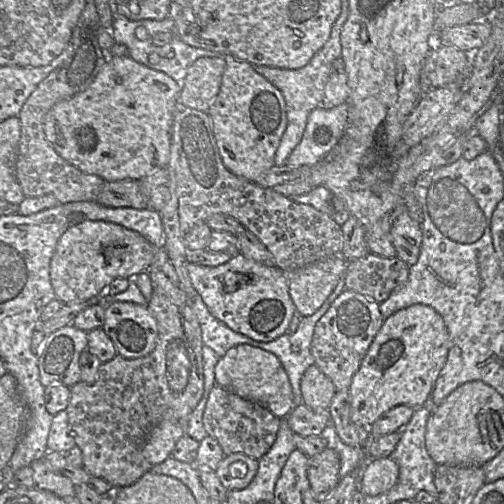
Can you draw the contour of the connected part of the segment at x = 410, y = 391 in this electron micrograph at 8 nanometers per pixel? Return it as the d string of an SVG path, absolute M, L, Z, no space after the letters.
M415 304L384 320L348 390L352 421L370 428L384 413L397 406L407 405L416 409L430 404L435 382L447 360L448 346L449 334L443 317L431 306Z

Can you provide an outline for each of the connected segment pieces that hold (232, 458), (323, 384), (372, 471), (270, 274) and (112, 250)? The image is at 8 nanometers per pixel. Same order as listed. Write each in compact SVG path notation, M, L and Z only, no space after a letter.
M242 453L226 455L214 471L228 490L242 490L249 486L259 469L259 460Z
M314 364L301 379L302 404L315 411L326 411L336 393L332 381Z
M388 458L370 459L360 476L360 490L365 496L377 496L389 491L398 480L399 467Z
M239 253L216 267L187 262L186 269L209 312L233 331L259 342L271 342L289 329L296 307L288 292L287 274L276 266L268 267Z
M84 220L71 225L59 238L50 261L56 299L71 304L100 296L113 280L147 271L157 249L139 233L114 223Z

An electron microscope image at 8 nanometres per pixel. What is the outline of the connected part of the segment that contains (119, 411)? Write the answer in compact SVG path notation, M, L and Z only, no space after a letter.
M153 291L147 307L157 323L154 349L140 358L116 354L98 368L94 383L79 381L70 387L66 408L71 435L82 452L83 468L112 487L123 488L137 482L152 465L142 454L150 431L162 420L187 427L190 414L204 392L201 328L188 305L173 304Z

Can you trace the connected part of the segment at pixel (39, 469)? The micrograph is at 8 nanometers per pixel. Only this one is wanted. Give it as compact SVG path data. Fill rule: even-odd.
M44 457L30 464L33 470L35 487L49 491L60 498L75 497L76 487L73 482L56 472L45 463Z

